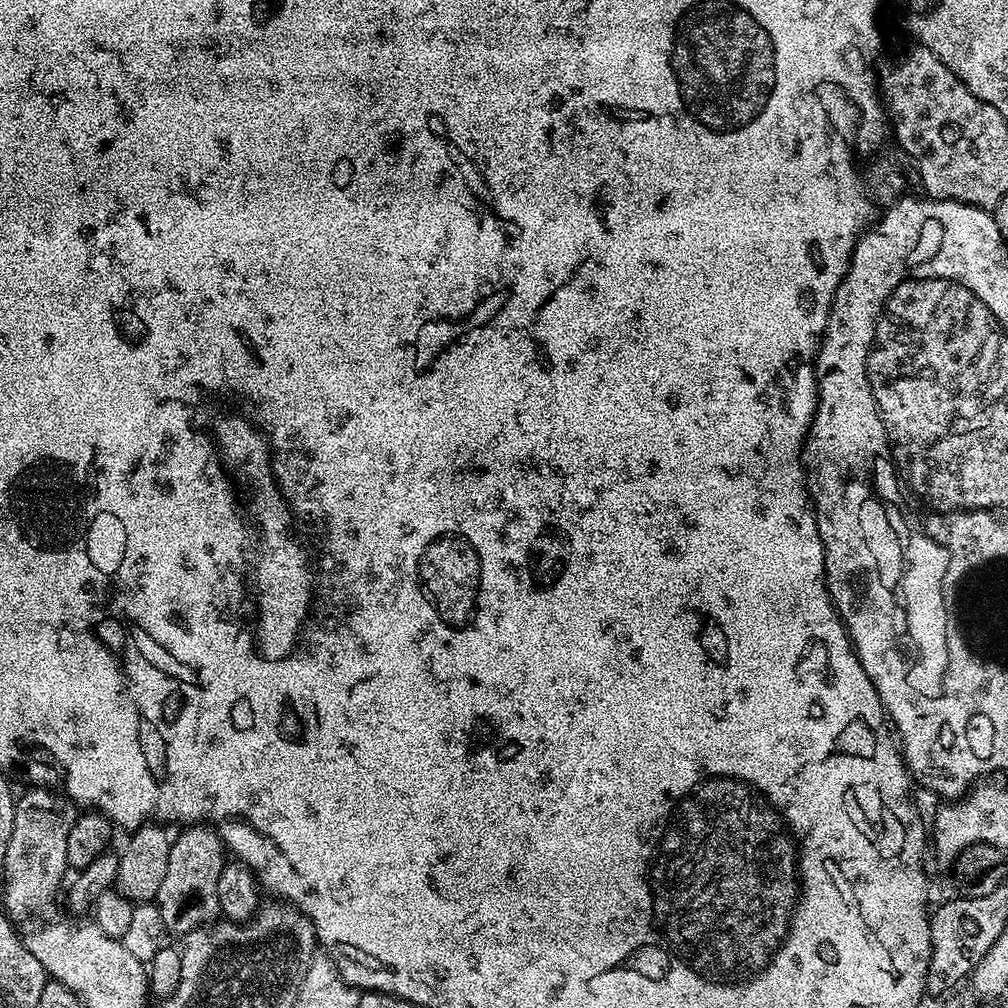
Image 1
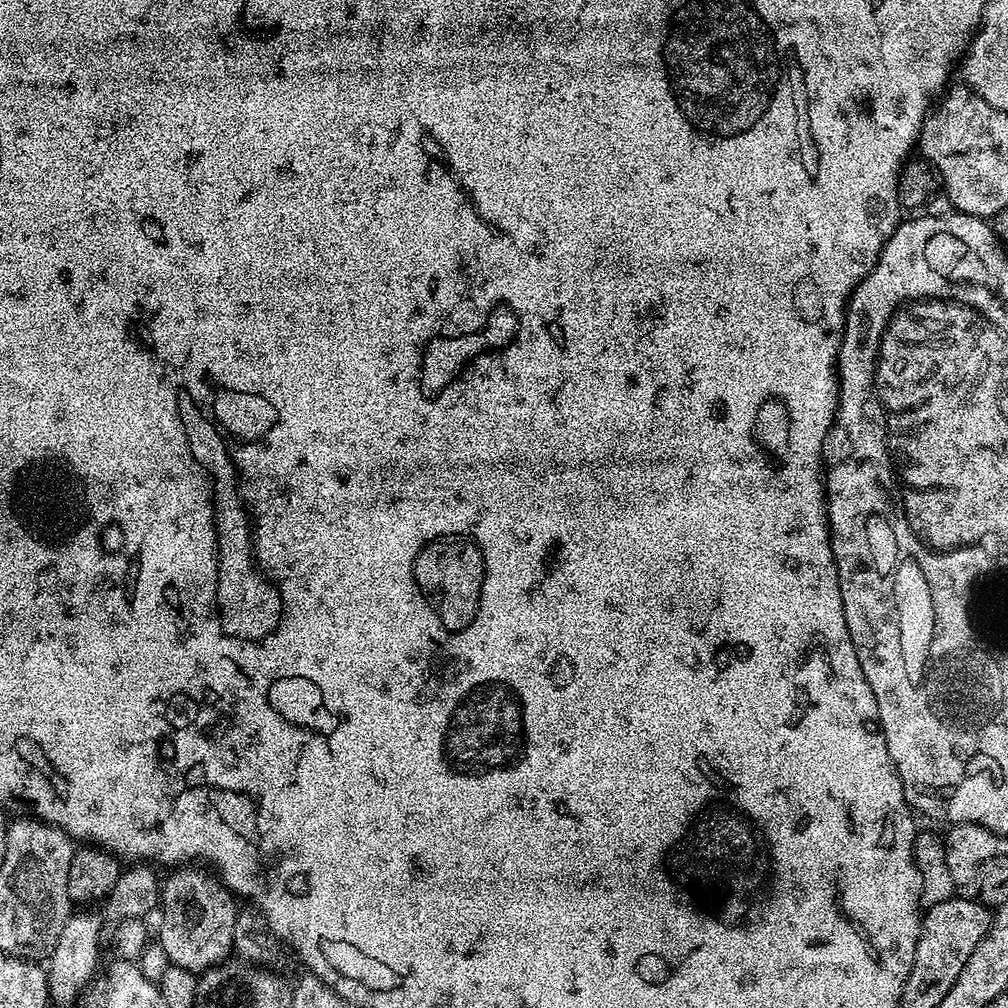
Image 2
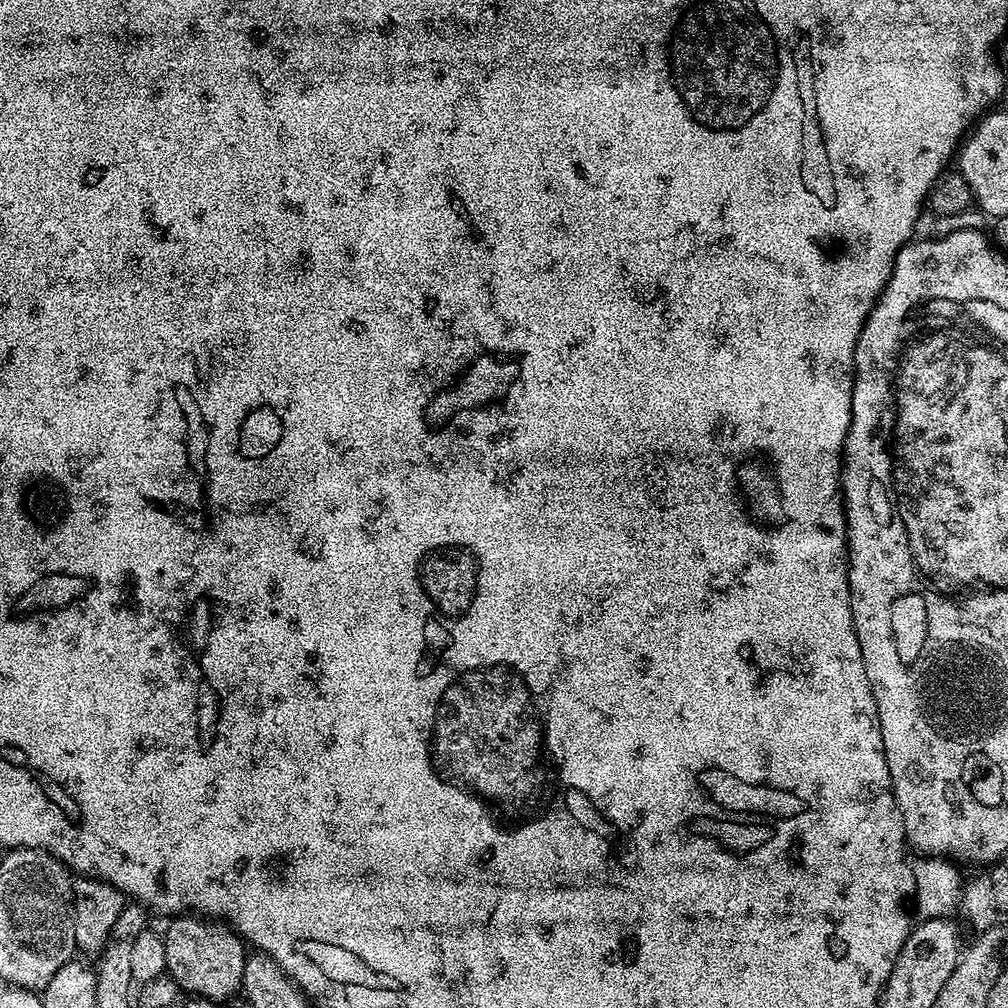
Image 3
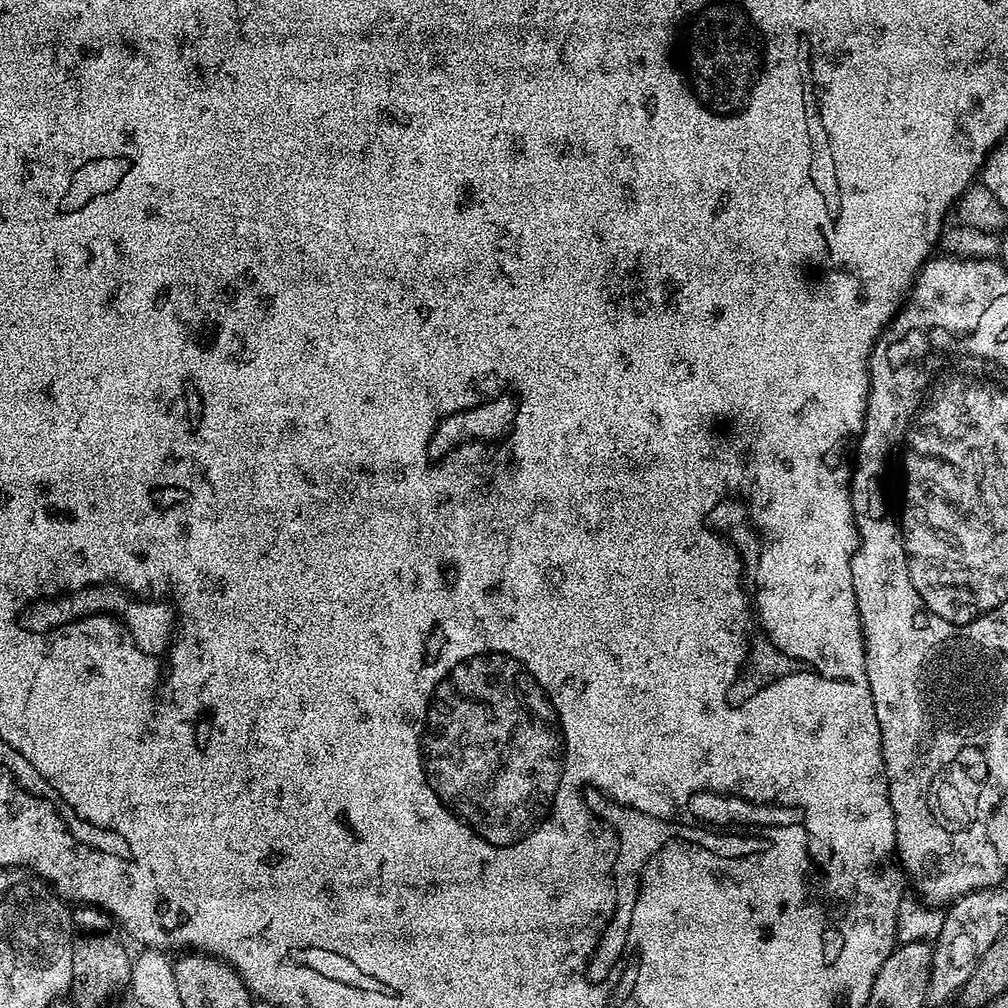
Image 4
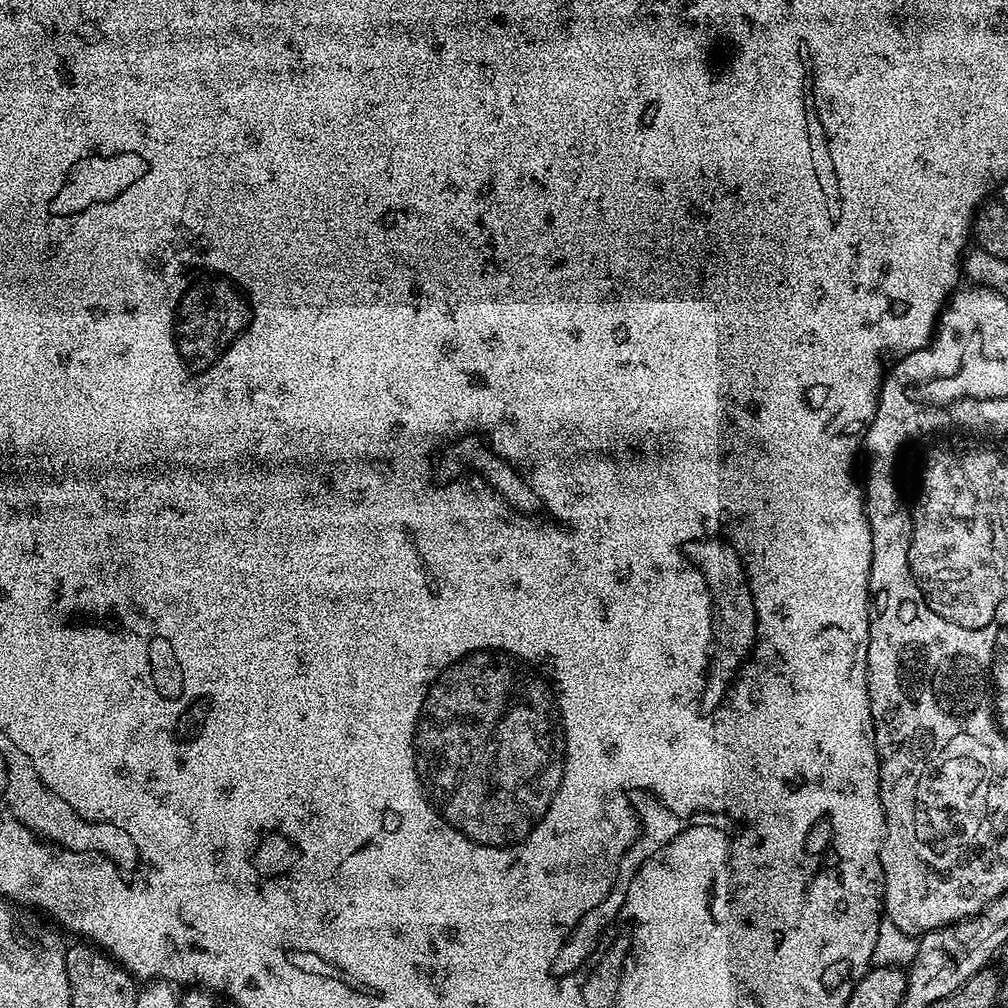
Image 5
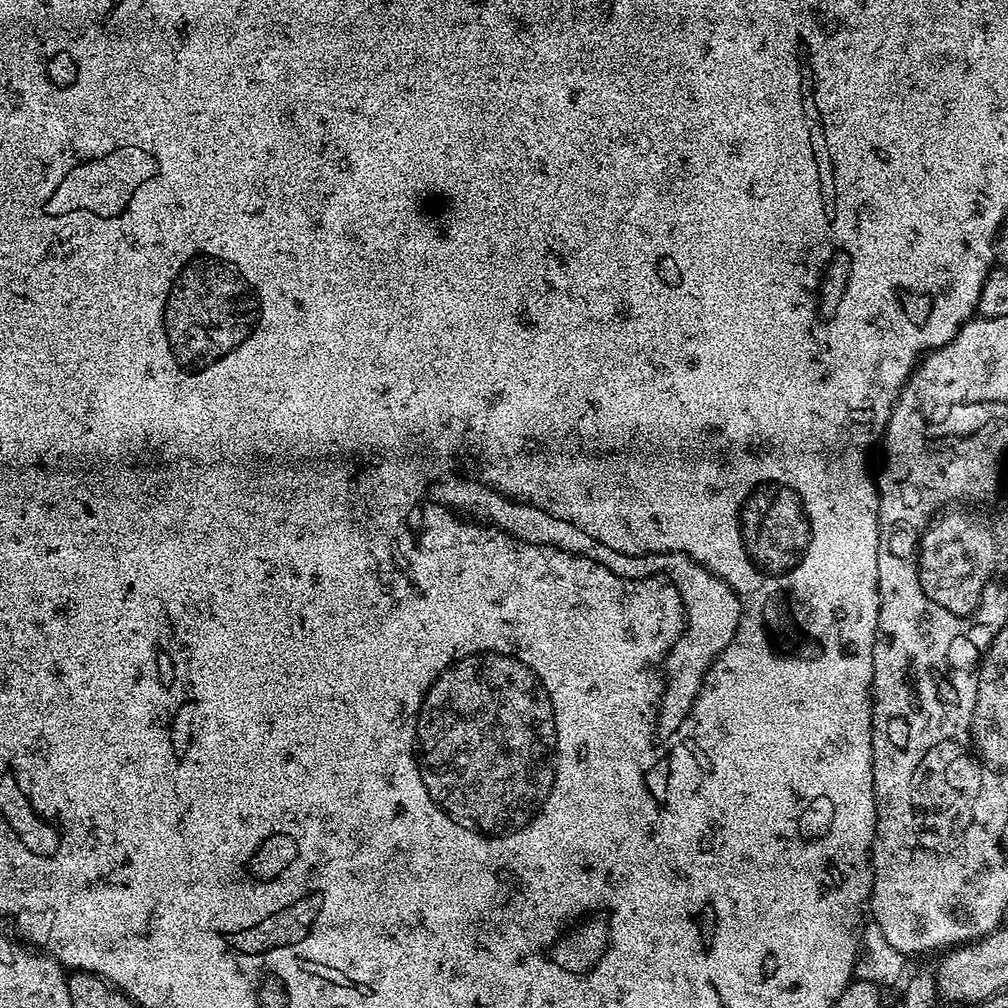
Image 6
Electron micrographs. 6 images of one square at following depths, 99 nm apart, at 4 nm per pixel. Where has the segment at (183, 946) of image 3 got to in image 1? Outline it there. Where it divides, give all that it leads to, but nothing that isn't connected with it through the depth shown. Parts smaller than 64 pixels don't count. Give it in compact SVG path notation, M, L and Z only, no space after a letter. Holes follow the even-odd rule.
M193 824L177 831L170 846L170 863L166 865L166 878L158 886L154 903L160 908L165 933L187 934L193 928L207 925L221 915L218 902L218 874L226 863L226 849L215 828L207 824Z

